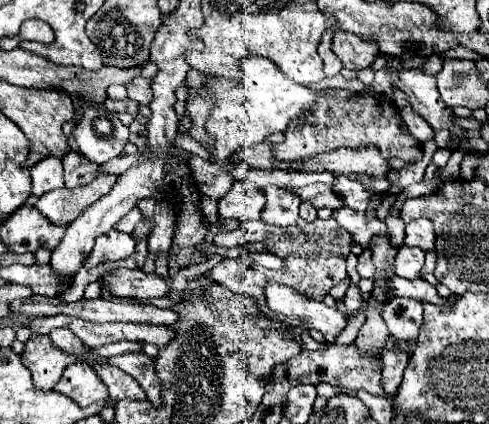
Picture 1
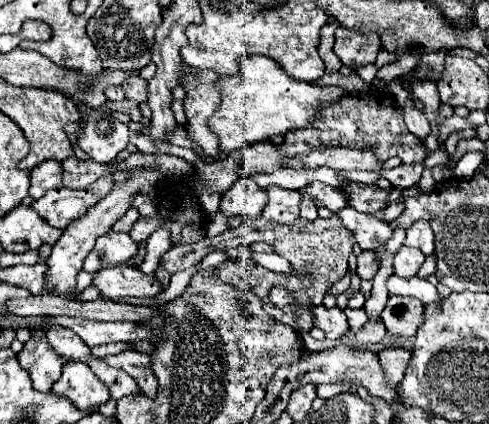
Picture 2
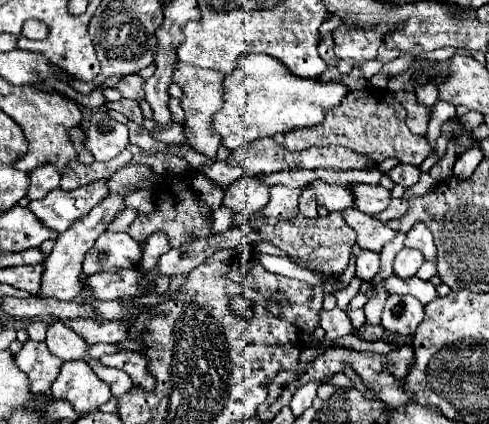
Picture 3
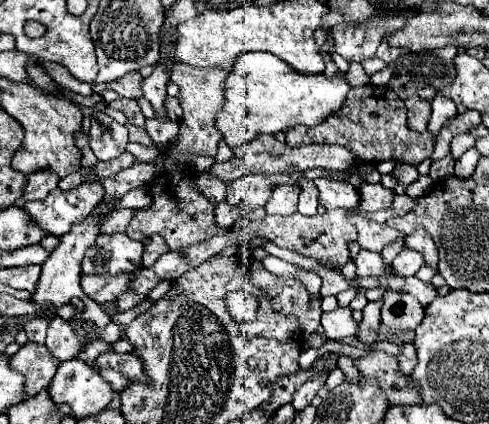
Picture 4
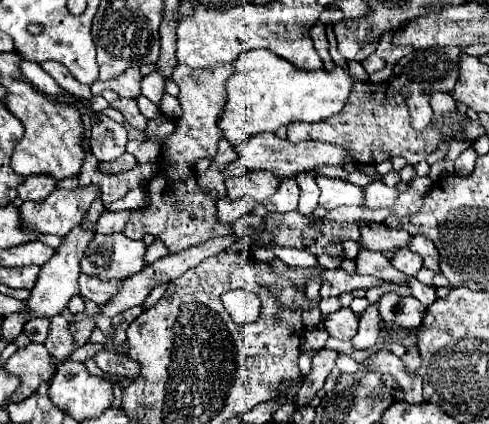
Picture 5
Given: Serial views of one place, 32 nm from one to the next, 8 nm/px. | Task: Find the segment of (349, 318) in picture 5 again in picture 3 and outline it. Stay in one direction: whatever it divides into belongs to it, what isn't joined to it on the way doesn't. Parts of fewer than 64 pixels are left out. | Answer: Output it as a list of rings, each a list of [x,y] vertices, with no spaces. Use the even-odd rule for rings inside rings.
[[[334,308],[334,310],[320,310],[320,328],[324,328],[326,332],[326,338],[328,340],[338,340],[346,334],[354,334],[354,328],[352,328],[352,322],[346,314],[346,310],[340,310],[340,308]]]

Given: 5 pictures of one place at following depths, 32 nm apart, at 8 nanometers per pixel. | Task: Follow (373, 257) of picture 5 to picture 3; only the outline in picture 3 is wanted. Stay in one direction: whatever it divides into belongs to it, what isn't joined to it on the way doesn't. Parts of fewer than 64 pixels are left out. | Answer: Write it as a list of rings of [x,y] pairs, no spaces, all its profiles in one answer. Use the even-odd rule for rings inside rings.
[[[362,250],[356,260],[356,276],[360,280],[372,280],[374,274],[380,270],[380,258],[376,252]]]

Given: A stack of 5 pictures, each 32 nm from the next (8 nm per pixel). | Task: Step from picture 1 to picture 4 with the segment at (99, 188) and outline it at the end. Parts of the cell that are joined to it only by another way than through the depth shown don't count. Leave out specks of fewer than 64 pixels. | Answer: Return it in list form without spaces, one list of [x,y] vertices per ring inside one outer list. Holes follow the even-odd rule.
[[[92,182],[68,192],[56,188],[44,198],[44,202],[26,202],[24,210],[40,224],[40,228],[54,236],[62,236],[74,222],[84,220],[92,208],[102,202],[102,198],[104,186],[100,182]]]

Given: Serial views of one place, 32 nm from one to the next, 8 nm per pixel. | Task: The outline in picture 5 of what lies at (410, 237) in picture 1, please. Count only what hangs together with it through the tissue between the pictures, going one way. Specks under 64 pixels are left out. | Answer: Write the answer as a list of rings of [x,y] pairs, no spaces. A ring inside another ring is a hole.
[[[416,234],[416,236],[410,238],[408,248],[412,252],[418,252],[424,258],[424,266],[426,268],[430,268],[436,274],[440,272],[440,268],[438,268],[438,250],[436,250],[436,246],[434,246],[434,242],[430,238],[426,238],[422,234]]]

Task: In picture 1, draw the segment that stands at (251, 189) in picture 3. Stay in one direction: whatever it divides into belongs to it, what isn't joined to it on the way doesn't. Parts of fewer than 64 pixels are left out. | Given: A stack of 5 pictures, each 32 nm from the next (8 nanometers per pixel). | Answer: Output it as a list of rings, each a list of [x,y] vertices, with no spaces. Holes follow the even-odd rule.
[[[234,182],[224,198],[218,200],[218,218],[236,218],[240,222],[258,220],[264,208],[264,194],[250,182]]]

